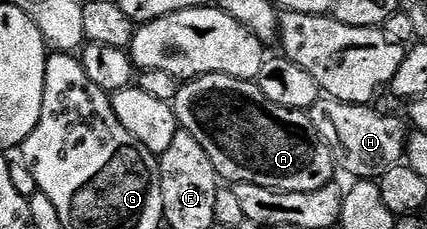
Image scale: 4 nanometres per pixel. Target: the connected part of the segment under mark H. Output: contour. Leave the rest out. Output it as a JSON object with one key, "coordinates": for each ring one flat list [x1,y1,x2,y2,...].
{"coordinates":[[324,96,316,105,309,110,309,116,317,135,329,147,333,155,336,166,347,173,352,173,355,179,378,179,382,173,389,171,389,167,400,164,404,160,407,151,407,138,409,136,408,126,404,118,386,117,383,113,378,113,371,105,354,105,344,101,336,101,334,97]]}

